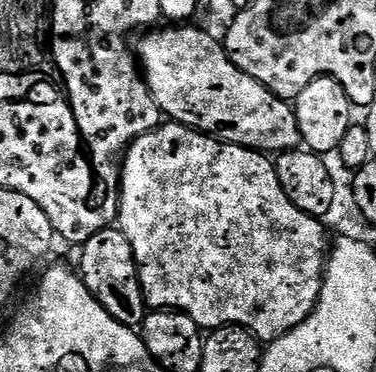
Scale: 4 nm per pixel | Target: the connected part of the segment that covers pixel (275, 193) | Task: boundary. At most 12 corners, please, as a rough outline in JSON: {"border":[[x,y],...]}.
{"border":[[178,123],[121,157],[148,310],[260,342],[319,302],[320,218]]}

